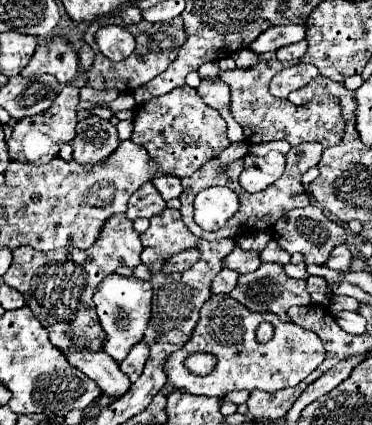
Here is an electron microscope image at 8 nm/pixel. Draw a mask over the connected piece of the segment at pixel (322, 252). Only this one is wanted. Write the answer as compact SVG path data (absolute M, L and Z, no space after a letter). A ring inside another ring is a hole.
M310 205L310 207L304 207L304 209L292 209L292 211L288 211L288 213L274 225L274 239L276 239L276 243L278 243L284 251L288 251L290 255L296 253L296 251L300 251L300 253L304 255L304 263L324 265L324 263L328 261L332 249L334 249L336 245L346 243L348 231L346 231L342 225L330 221L330 219L322 213L320 207Z

